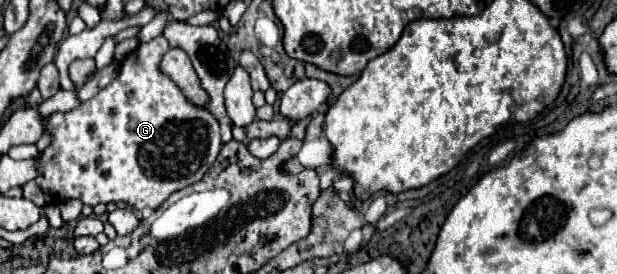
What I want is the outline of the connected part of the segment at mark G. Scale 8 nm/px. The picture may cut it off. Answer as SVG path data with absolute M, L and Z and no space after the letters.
M163 35L141 43L121 61L117 77L95 97L73 111L51 113L47 117L45 129L53 141L37 157L37 177L23 185L25 199L33 201L37 207L79 199L91 207L113 201L127 203L139 211L145 207L157 209L173 191L197 183L209 171L223 145L219 137L219 121L207 109L195 107L183 95L181 87L159 69L167 49L169 43Z

